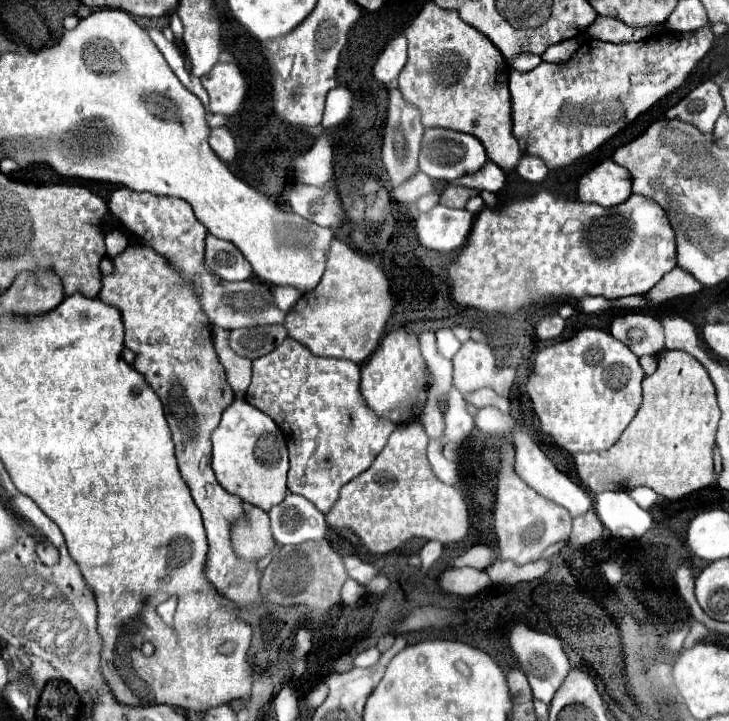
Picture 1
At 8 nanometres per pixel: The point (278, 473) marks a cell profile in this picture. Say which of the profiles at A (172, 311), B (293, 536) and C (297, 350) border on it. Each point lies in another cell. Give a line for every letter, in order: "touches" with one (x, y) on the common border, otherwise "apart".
A: touches (211, 458)
B: touches (277, 503)
C: touches (280, 431)

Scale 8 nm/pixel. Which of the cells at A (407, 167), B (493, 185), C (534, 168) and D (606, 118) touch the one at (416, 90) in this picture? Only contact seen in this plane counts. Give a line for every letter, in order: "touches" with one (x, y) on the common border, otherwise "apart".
A: touches (410, 105)
B: touches (499, 167)
C: touches (518, 162)
D: touches (511, 114)

